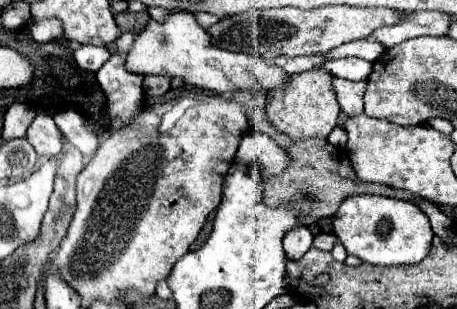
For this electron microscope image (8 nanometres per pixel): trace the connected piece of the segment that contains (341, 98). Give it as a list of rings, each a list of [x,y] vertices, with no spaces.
[[[334,76],[332,86],[338,96],[338,104],[342,112],[346,112],[348,116],[358,116],[364,112],[362,96],[366,92],[366,82],[354,82],[354,80],[344,80]]]

